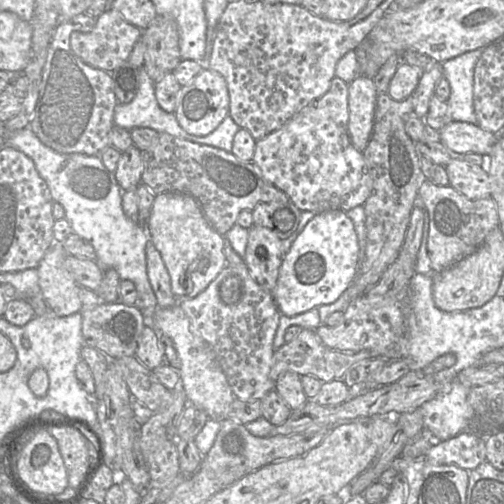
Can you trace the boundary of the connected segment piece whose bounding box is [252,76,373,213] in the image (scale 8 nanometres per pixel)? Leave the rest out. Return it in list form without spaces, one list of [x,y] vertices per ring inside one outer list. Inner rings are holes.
[[[335,76],[322,97],[297,112],[281,128],[256,141],[252,162],[262,176],[283,191],[301,211],[347,211],[363,205],[371,194],[373,181],[363,152],[352,144],[349,137],[348,95],[349,84]]]

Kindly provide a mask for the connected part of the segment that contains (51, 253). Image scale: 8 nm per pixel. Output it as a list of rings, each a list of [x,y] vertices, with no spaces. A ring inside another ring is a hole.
[[[54,243],[37,267],[40,295],[50,312],[59,317],[81,312],[80,286],[64,268],[68,254],[62,243]]]

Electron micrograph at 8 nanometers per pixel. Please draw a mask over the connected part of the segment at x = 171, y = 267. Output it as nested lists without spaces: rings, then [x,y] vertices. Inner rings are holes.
[[[164,192],[155,196],[147,220],[149,240],[160,253],[170,276],[171,290],[177,299],[191,299],[204,291],[226,265],[224,237],[208,222],[197,200],[188,194]]]

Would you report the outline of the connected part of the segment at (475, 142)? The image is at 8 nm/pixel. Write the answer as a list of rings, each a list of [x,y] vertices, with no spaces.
[[[455,120],[444,126],[439,136],[440,141],[454,152],[474,152],[484,156],[490,154],[498,139],[498,134],[486,131],[477,124]]]

